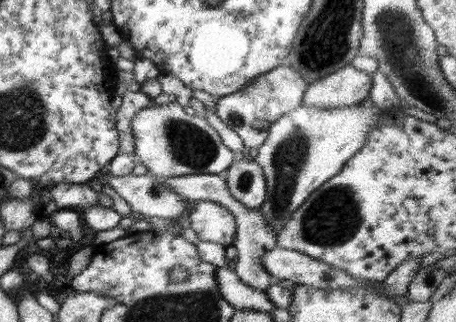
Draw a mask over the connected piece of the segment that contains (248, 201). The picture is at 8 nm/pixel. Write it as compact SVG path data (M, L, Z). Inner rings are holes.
M238 158L223 174L231 195L246 208L264 204L267 188L260 165L250 158Z

